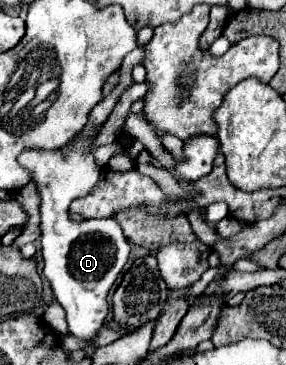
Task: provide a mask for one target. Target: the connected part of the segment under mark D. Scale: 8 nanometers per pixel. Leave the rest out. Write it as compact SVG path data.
M77 136L75 140L71 140L65 148L59 148L55 152L43 152L43 150L27 150L19 156L21 166L29 168L35 174L35 182L41 194L41 244L43 244L43 274L47 276L47 280L53 286L53 292L59 300L59 304L63 306L65 314L67 314L67 324L69 324L69 334L81 338L81 340L91 340L99 328L103 326L103 320L109 312L109 304L107 304L107 292L111 290L115 278L119 276L119 272L123 270L123 266L129 260L129 242L123 236L121 226L113 220L81 220L75 222L69 218L69 204L79 198L85 196L87 192L91 192L91 188L95 186L95 182L99 180L99 166L93 160L93 152L87 152L89 148L93 148L93 138L81 138Z

